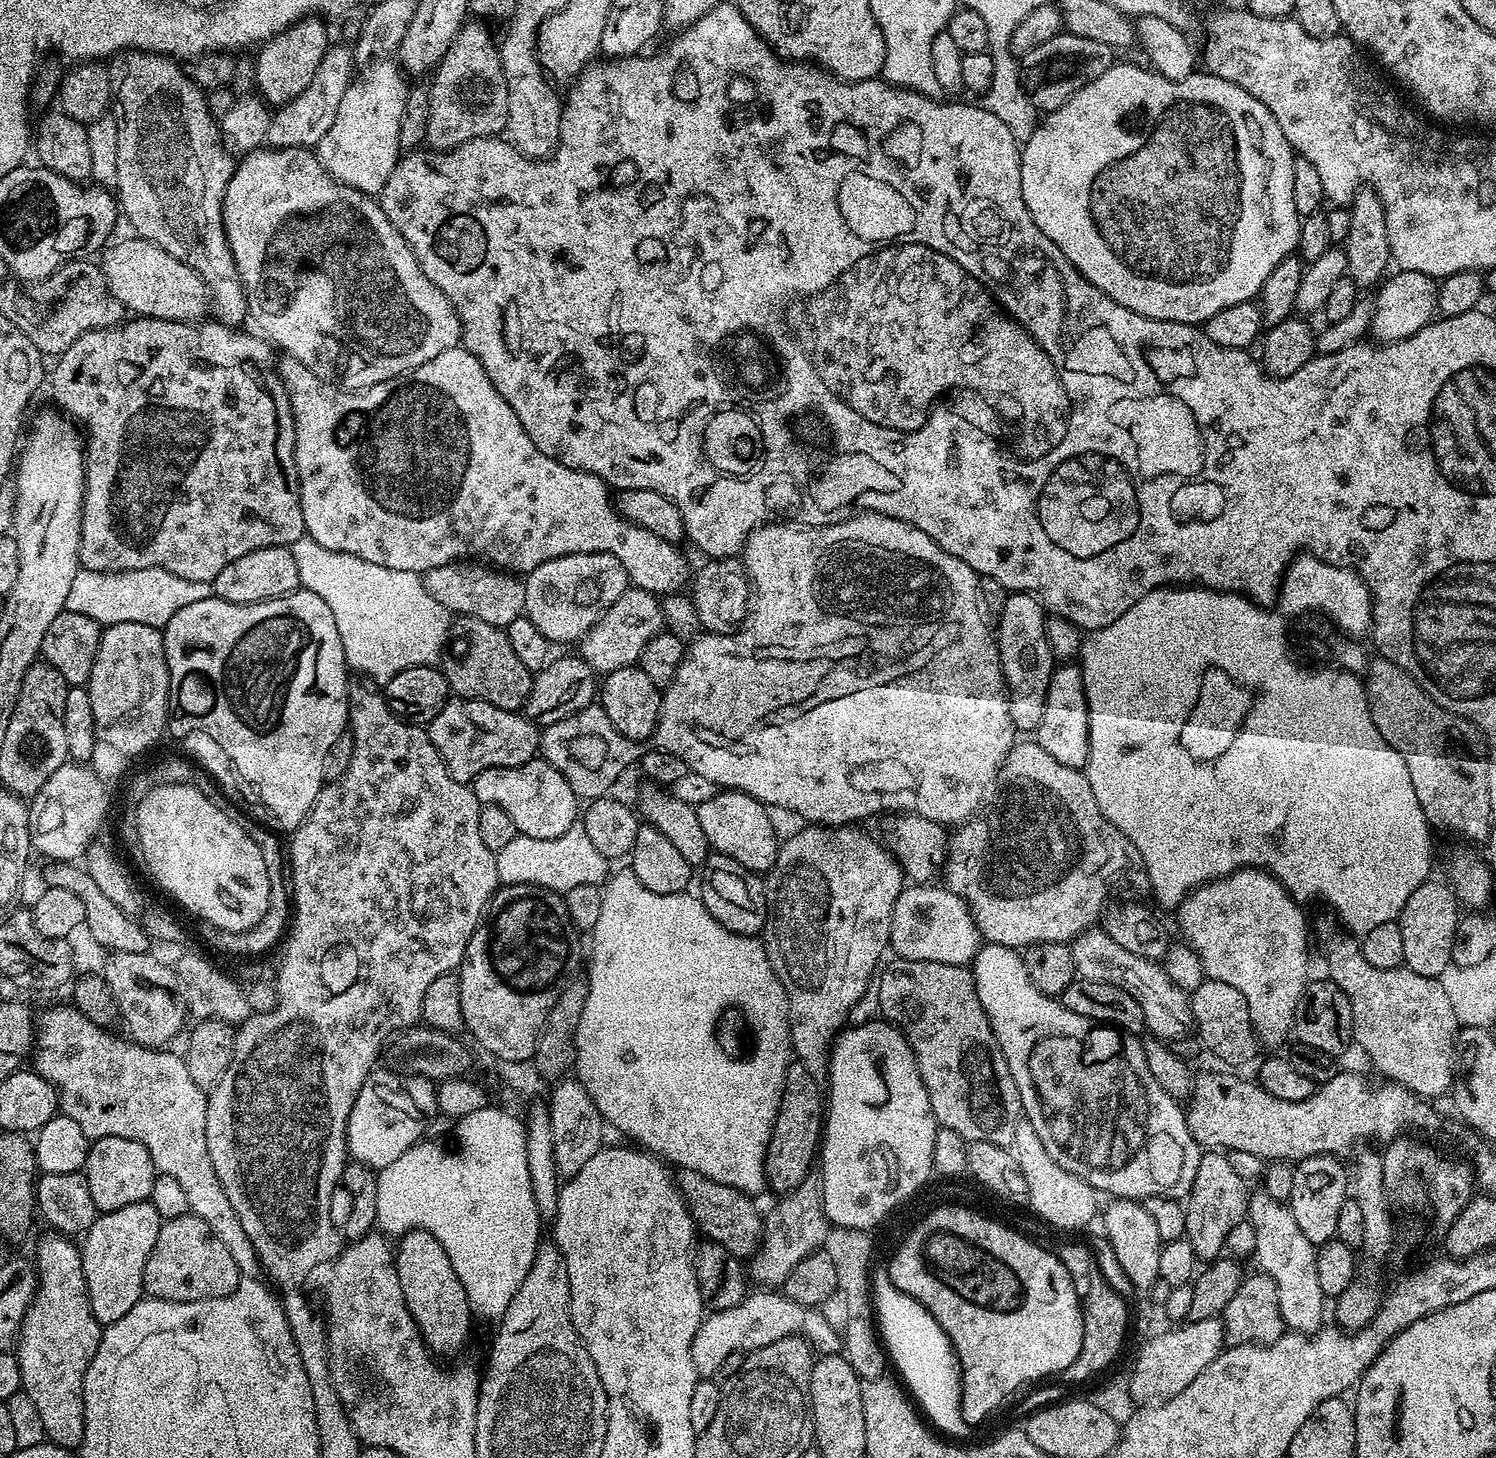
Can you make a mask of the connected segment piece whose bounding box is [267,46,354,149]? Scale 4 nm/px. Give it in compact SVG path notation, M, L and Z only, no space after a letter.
M329 47L322 58L310 86L290 102L279 105L272 112L272 121L268 131L267 143L274 148L310 148L315 149L320 140L330 130L334 118L338 115L338 105L342 103L342 94L346 94L349 84L354 79L353 49Z

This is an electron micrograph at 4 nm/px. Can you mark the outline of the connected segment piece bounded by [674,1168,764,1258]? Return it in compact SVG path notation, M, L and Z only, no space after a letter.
M689 1168L679 1169L674 1179L677 1188L684 1194L693 1223L707 1239L718 1242L718 1246L726 1246L730 1254L741 1258L750 1258L755 1254L764 1234L764 1222L762 1212L756 1209L752 1201L755 1199L749 1193L714 1182Z

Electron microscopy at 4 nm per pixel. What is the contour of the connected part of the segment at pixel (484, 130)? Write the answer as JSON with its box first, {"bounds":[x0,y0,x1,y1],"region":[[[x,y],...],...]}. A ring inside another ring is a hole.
{"bounds":[426,22,508,150],"region":[[[465,22],[458,30],[458,34],[450,42],[450,50],[446,50],[446,54],[440,59],[434,71],[430,76],[430,110],[428,111],[428,121],[426,122],[426,144],[432,150],[447,150],[449,148],[457,148],[462,146],[462,142],[470,142],[474,138],[482,138],[483,136],[499,137],[508,126],[508,91],[506,90],[506,78],[502,70],[502,62],[500,61],[500,49],[497,41],[492,41],[492,36],[483,28],[485,25],[480,22]]]}

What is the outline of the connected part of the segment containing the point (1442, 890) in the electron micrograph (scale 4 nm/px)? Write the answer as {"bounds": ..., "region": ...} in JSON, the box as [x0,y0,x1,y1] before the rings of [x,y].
{"bounds":[1398,878,1462,977],"region":[[[1436,878],[1425,880],[1414,894],[1410,894],[1410,898],[1406,898],[1406,906],[1402,906],[1400,911],[1398,923],[1402,930],[1403,967],[1414,970],[1414,974],[1440,977],[1453,963],[1452,947],[1461,919],[1462,908],[1451,887],[1447,883],[1439,884]]]}

